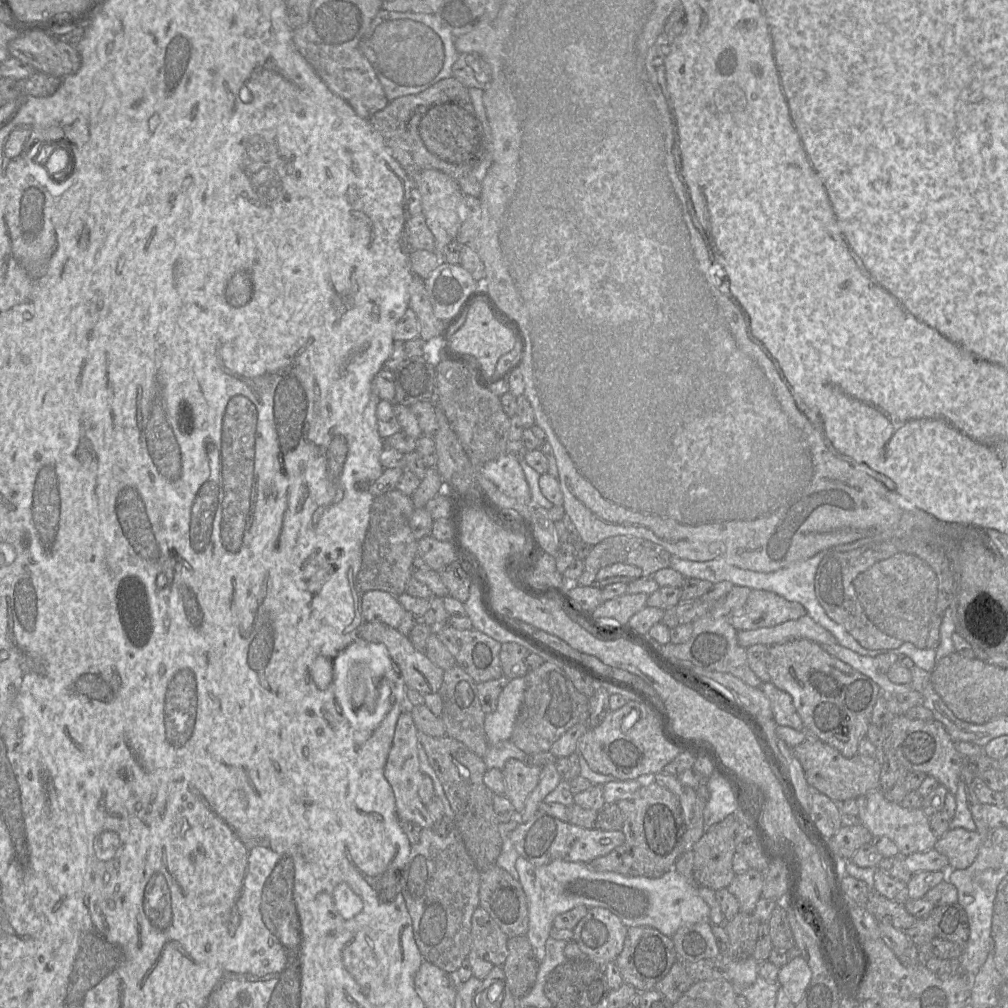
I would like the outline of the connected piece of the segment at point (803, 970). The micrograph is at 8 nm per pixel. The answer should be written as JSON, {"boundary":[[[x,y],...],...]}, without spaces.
{"boundary":[[[798,956],[780,968],[777,982],[796,1006],[802,999],[811,978],[812,971],[808,963]]]}

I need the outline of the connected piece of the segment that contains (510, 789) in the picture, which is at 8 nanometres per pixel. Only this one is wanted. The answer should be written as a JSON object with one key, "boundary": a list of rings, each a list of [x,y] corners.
{"boundary":[[[509,759],[503,768],[505,794],[516,813],[524,810],[526,800],[538,785],[543,767],[531,766],[525,761]]]}

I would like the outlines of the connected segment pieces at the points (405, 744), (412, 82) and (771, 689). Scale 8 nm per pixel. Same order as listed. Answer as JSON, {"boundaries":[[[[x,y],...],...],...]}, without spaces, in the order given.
{"boundaries":[[[[409,708],[404,710],[398,718],[392,746],[384,767],[384,776],[395,796],[395,806],[399,821],[412,822],[421,828],[433,829],[435,821],[418,795],[423,773],[420,770],[418,758],[418,729],[414,724]]],[[[380,9],[363,34],[359,49],[374,69],[386,98],[388,101],[392,101],[402,96],[420,93],[438,81],[451,77],[452,66],[460,54],[455,48],[454,39],[451,32],[435,14],[395,12]]],[[[771,682],[762,683],[760,689],[768,697],[773,713],[773,719],[779,726],[804,731],[806,738],[816,738],[804,728],[803,722],[798,715],[791,696],[775,687]]]]}

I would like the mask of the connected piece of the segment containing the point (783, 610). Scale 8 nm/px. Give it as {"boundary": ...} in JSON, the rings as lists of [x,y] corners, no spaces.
{"boundary":[[[752,590],[744,608],[731,619],[737,631],[777,626],[806,615],[804,606],[788,601],[776,593]]]}

